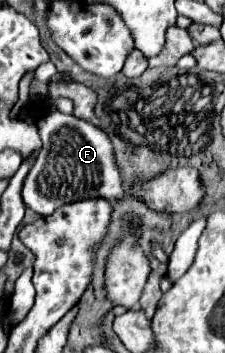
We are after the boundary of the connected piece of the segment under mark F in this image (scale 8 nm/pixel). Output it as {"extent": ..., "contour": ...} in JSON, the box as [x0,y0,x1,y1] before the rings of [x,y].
{"extent":[23,112,123,216],"contour":[[[63,112],[41,116],[41,120],[37,120],[37,128],[43,146],[23,186],[23,202],[27,208],[37,212],[39,216],[49,216],[63,204],[85,198],[103,196],[123,200],[121,176],[115,164],[113,144],[107,134],[85,120]]]}

